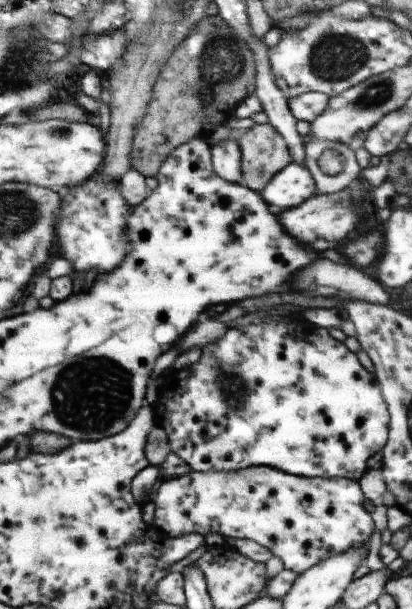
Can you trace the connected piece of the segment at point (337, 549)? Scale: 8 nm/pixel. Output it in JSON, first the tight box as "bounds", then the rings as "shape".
{"bounds":[151,466,374,575],"shape":[[[265,466],[228,472],[190,471],[181,477],[165,478],[151,498],[155,507],[152,524],[164,537],[177,537],[190,533],[204,537],[215,533],[223,537],[253,540],[259,546],[267,548],[273,557],[279,558],[283,562],[283,569],[297,575],[331,556],[345,554],[347,548],[353,546],[367,548],[374,528],[370,513],[363,508],[364,497],[355,480],[293,476]]]}

